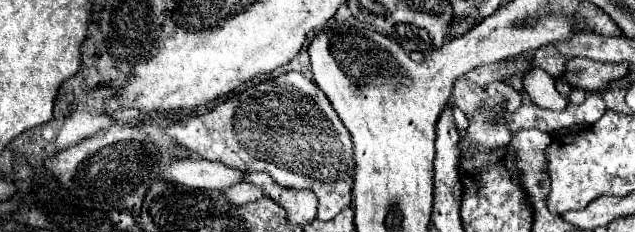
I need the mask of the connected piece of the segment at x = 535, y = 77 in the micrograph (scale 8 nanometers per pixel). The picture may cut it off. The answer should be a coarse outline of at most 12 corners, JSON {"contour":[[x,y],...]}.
{"contour":[[540,68],[526,74],[524,88],[541,108],[564,110],[554,78]]}

